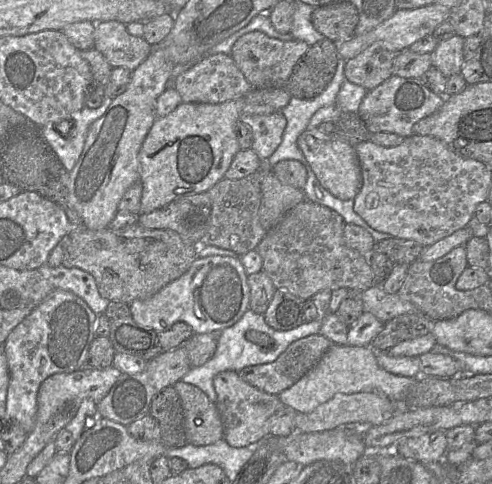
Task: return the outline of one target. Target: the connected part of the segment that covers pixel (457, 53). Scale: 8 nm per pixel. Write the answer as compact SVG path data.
M454 34L450 38L440 41L431 53L432 66L436 67L446 78L459 74L465 62L465 38Z

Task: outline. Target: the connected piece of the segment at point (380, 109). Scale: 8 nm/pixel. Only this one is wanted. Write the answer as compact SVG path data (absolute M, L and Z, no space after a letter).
M392 75L378 87L367 92L360 104L358 114L371 135L385 132L408 138L414 135L414 125L438 111L444 102L445 97L438 96L429 90L420 78L403 78Z

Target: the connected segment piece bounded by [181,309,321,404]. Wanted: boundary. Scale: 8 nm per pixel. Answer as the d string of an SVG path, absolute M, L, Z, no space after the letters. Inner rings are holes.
M248 309L243 316L232 326L221 330L218 333L217 348L205 364L192 368L181 381L193 384L200 388L208 398L216 404L217 394L214 388L214 377L223 371L237 371L253 365L267 364L275 361L286 348L294 341L305 338L309 335L319 334L321 327L321 317L308 323L302 323L298 327L287 330L277 331L271 328L265 321L264 315L257 314ZM248 331L257 331L264 333L274 341L271 348L264 348L247 339Z

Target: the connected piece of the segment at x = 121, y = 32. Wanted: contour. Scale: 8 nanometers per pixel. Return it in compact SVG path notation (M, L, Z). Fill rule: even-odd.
M103 21L95 24L93 49L99 51L112 68L123 67L133 72L149 56L153 46L143 37L130 35L124 23Z

